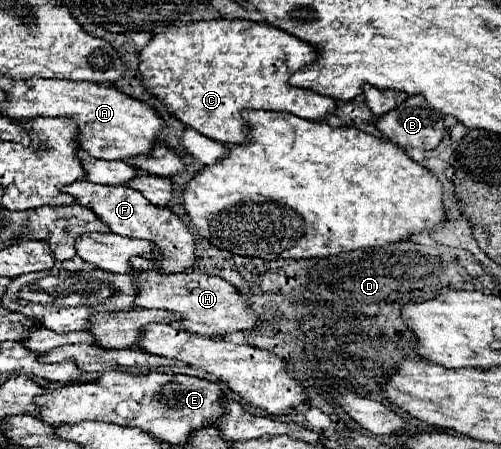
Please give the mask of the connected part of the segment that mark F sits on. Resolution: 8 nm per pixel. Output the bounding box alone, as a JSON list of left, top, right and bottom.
[61,180,195,272]

